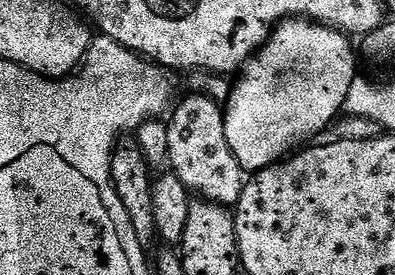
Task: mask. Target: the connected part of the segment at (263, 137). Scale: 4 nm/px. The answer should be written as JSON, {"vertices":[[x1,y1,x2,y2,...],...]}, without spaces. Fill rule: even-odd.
{"vertices":[[301,17,284,19,271,31,265,45,242,68,242,80,235,85,230,100,224,103,224,133,243,171,257,173,274,163,283,162,291,153,319,138,333,124,330,122,338,114,343,114,348,101,348,89,352,89,352,81,356,78,356,47,349,42,353,43,335,27,325,27,323,23]]}

